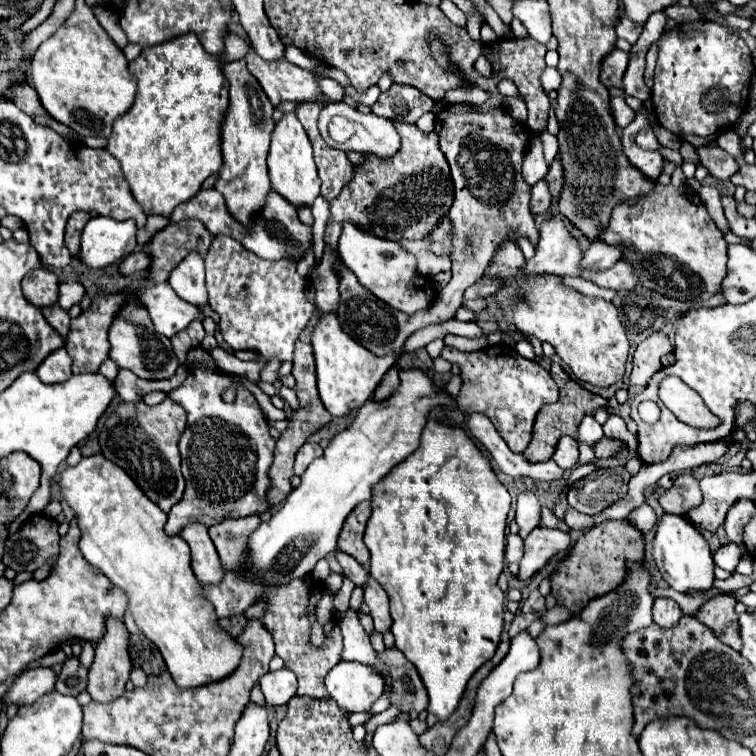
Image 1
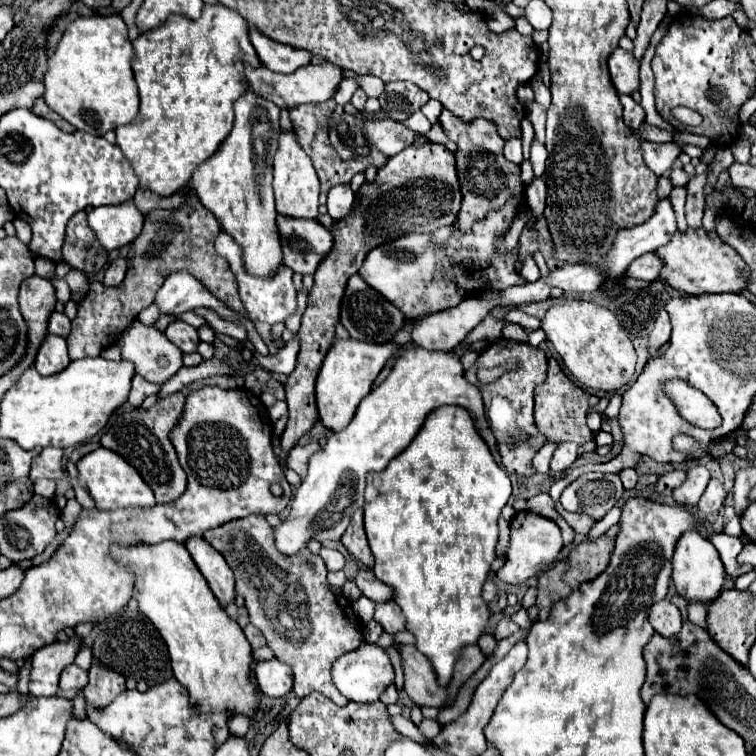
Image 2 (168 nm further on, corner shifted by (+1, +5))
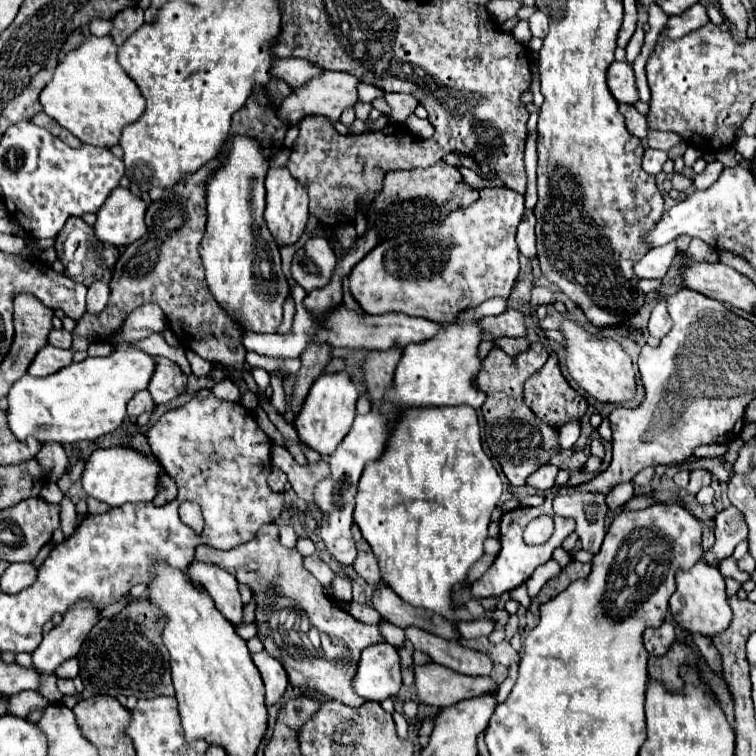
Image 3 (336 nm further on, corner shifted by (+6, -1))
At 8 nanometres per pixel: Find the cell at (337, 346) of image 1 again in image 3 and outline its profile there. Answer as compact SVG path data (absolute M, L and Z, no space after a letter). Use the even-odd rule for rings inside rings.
M344 369L338 373L324 373L320 375L312 387L310 393L302 405L302 411L298 413L294 427L298 431L298 439L318 451L320 455L330 455L338 443L346 437L346 433L352 427L352 421L356 417L356 399L358 399L358 385L354 383L352 375Z

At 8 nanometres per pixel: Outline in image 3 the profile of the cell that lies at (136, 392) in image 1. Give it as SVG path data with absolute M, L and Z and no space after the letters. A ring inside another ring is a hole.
M146 389L138 391L128 403L128 415L130 417L138 417L140 413L152 411L152 409L154 409L154 401L152 401L152 397L150 397L150 393Z

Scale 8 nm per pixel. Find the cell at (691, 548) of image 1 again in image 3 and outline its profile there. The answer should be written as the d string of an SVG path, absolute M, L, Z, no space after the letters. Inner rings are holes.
M704 559L698 561L688 571L678 571L676 573L676 591L670 597L670 611L678 625L688 629L690 633L702 633L706 637L712 637L720 631L726 631L726 627L732 621L732 609L728 605L726 597L726 587L724 587L724 577L718 571L718 567L706 563Z

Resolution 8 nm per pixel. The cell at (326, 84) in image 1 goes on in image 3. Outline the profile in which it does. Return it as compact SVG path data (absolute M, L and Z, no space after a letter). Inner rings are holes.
M358 83L358 99L360 99L362 103L370 103L372 99L382 97L382 95L384 95L384 91L382 91L382 89L378 89L378 87L374 87L374 85Z

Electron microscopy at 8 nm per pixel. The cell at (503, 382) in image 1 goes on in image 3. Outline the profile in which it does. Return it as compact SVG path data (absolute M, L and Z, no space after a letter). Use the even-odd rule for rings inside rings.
M532 343L528 351L516 357L508 357L502 349L494 347L482 361L482 369L476 375L476 387L486 393L486 401L482 405L486 445L512 485L526 485L528 475L532 475L538 467L548 463L558 453L556 429L542 423L524 403L524 383L546 363L546 359L548 351L542 343Z

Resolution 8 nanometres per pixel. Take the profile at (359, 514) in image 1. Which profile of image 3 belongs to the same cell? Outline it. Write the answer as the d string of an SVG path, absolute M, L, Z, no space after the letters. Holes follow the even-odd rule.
M354 523L352 525L352 537L356 541L356 549L358 549L358 555L352 563L354 571L370 585L378 585L380 583L380 571L378 571L378 561L370 549L370 545L366 543L366 539L360 535L360 529L358 525Z

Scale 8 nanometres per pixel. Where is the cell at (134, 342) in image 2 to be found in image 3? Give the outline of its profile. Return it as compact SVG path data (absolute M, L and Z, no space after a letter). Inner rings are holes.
M154 357L154 375L148 383L148 391L154 403L168 403L178 393L184 393L184 389L186 375L182 373L182 369L166 357Z

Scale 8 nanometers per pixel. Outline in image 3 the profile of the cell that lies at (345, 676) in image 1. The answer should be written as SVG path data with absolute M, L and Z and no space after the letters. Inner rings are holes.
M376 643L362 651L354 675L354 691L366 701L384 701L394 697L402 685L400 657L390 643Z

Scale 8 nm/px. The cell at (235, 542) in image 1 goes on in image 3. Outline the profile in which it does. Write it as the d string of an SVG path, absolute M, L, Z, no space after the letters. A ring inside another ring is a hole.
M276 523L264 525L252 541L228 551L202 545L196 551L196 559L226 569L238 583L252 589L258 637L264 643L264 651L282 663L294 687L320 691L350 707L364 703L364 699L354 693L350 681L356 673L360 651L382 641L378 627L358 623L324 595L322 585L304 567L304 557L296 549L286 549L278 543Z

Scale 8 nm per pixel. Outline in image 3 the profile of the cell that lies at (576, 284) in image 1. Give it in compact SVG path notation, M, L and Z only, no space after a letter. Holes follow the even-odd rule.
M482 189L480 199L470 207L462 207L450 213L436 229L412 237L406 235L406 243L386 241L372 249L350 273L350 291L362 309L370 315L406 313L432 319L438 323L450 323L462 309L478 307L492 297L506 297L518 277L518 245L514 241L516 227L524 215L524 195L510 189Z

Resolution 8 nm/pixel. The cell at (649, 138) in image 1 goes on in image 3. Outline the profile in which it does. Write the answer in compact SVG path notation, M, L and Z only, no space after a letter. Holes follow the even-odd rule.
M648 129L648 135L646 135L646 145L652 147L652 149L664 149L668 151L672 145L676 145L682 137L676 135L676 133L666 133L666 131L654 131L654 129Z

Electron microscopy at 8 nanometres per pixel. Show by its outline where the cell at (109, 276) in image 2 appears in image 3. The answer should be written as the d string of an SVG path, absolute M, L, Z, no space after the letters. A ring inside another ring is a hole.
M96 281L88 287L88 297L86 297L86 303L88 303L88 313L100 313L104 311L106 303L108 303L108 297L110 297L110 287L108 283L104 281Z

